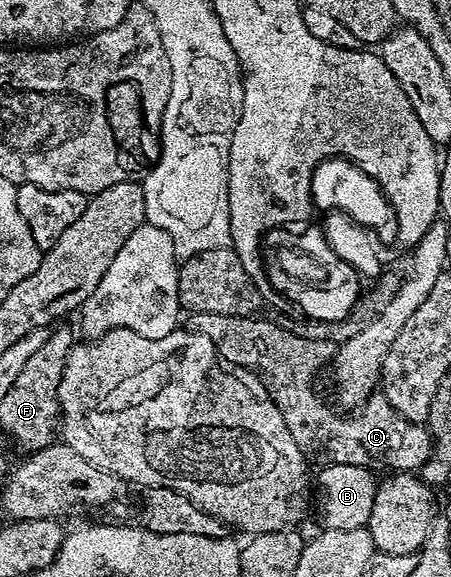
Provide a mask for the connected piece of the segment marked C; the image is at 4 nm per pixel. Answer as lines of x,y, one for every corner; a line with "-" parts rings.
192,312
186,317
185,328
189,332
205,334
228,365
244,368
263,383
277,410
281,410
281,418
285,418
293,442
297,442
304,456
312,461
320,460
318,463
323,466
348,464
372,470
388,468
386,471
391,474
414,473
430,458
432,438
427,428
397,414
382,394
373,394
354,414
342,416
315,393
315,375
332,363
337,351
334,343
301,338
282,323
259,319

